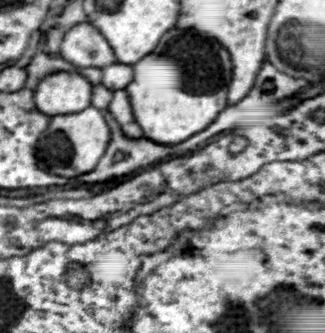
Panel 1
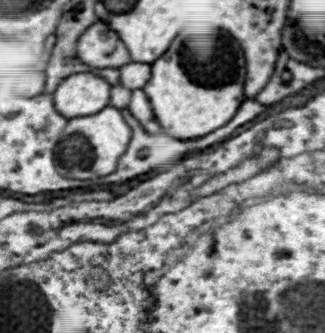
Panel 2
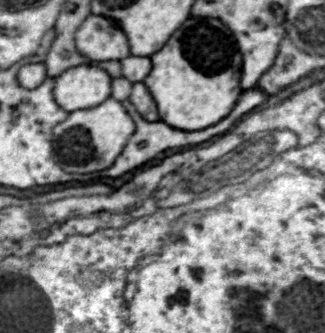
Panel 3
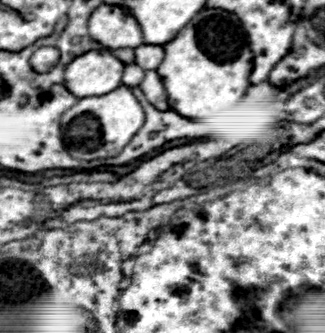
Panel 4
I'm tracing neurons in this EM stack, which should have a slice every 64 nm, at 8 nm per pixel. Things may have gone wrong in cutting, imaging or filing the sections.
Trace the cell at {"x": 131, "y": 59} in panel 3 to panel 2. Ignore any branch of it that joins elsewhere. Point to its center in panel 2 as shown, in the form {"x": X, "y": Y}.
{"x": 132, "y": 76}

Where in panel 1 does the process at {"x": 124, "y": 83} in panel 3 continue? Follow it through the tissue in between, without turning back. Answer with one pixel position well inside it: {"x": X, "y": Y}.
{"x": 101, "y": 97}

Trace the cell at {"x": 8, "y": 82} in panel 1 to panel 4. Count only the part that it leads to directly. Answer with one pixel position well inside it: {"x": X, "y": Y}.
{"x": 44, "y": 60}

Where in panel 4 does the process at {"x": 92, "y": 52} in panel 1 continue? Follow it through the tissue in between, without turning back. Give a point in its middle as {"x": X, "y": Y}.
{"x": 111, "y": 26}

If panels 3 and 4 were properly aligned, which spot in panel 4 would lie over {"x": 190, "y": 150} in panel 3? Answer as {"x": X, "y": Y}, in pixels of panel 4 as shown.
{"x": 198, "y": 145}

